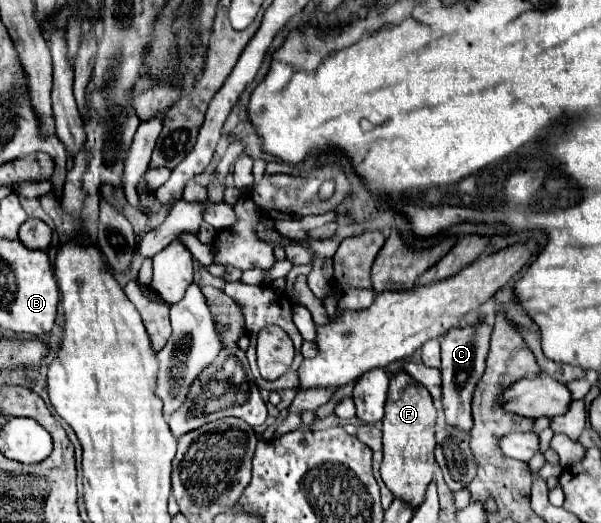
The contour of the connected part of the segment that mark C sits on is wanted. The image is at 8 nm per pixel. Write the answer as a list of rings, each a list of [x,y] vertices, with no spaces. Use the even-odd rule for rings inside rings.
[[[477,322],[475,326],[467,328],[453,328],[449,334],[441,340],[441,402],[445,410],[445,422],[447,426],[455,426],[459,430],[471,430],[471,396],[475,390],[475,384],[479,382],[479,376],[485,372],[485,358],[489,350],[489,336],[491,326],[487,322]]]

